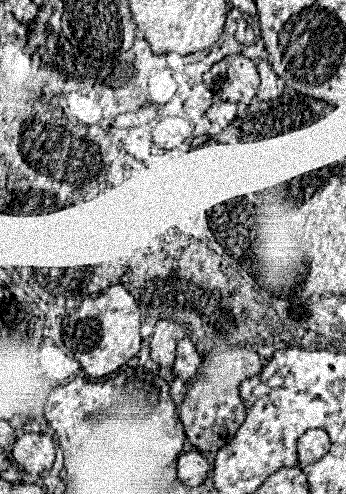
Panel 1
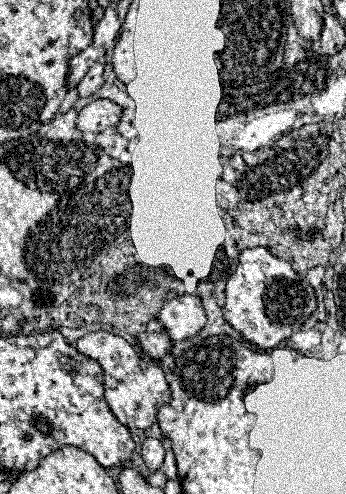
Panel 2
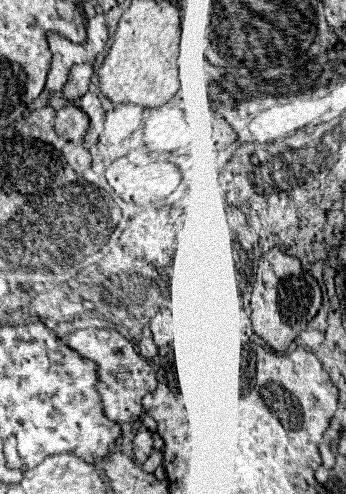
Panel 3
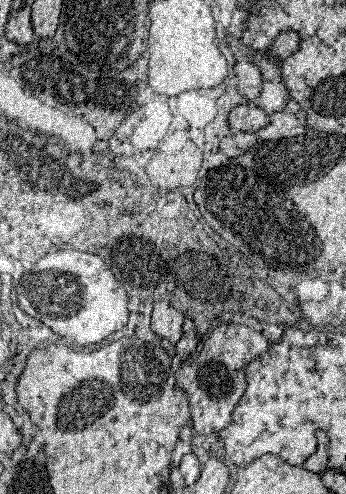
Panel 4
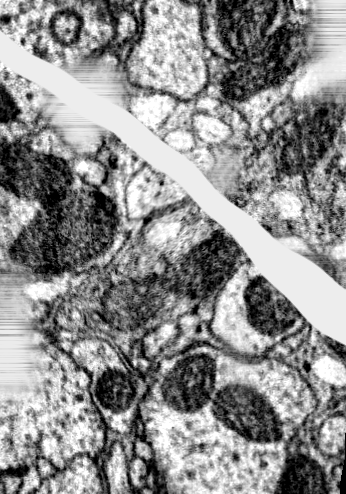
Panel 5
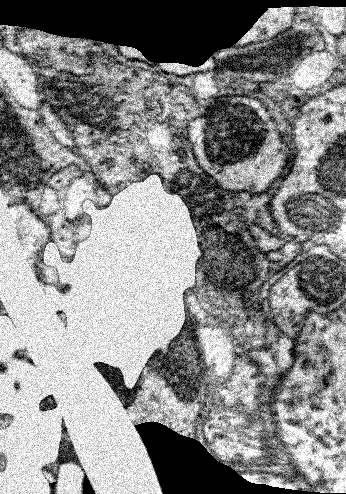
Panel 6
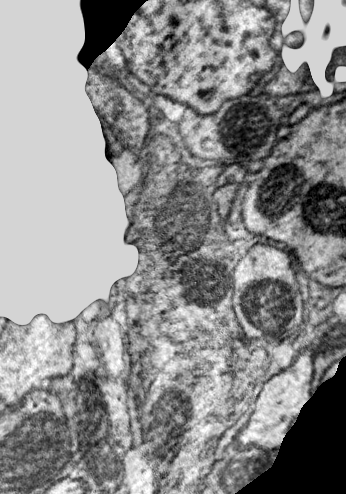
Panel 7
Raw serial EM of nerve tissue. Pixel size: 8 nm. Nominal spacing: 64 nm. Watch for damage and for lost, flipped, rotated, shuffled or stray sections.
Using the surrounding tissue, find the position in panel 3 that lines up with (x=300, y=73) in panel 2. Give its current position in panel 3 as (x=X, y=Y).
(x=327, y=64)

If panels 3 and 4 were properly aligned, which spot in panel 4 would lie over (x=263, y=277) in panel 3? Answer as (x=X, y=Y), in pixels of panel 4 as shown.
(x=104, y=276)

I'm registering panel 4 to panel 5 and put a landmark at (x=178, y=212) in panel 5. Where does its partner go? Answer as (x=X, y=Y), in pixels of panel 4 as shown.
(x=161, y=195)

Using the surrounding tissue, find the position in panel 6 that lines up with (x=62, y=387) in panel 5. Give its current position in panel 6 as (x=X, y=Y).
(x=329, y=353)

